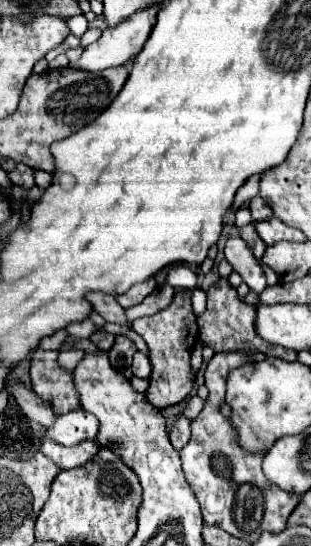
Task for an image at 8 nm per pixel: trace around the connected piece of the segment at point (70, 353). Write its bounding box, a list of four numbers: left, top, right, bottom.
[58,350,84,370]

